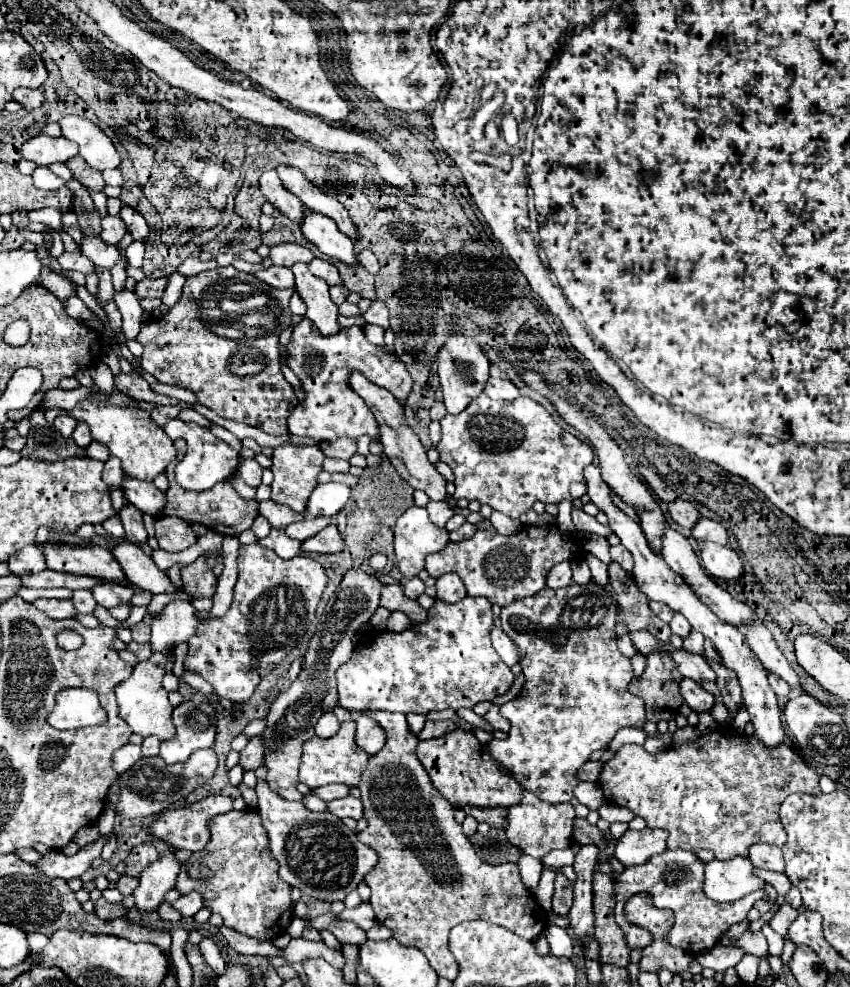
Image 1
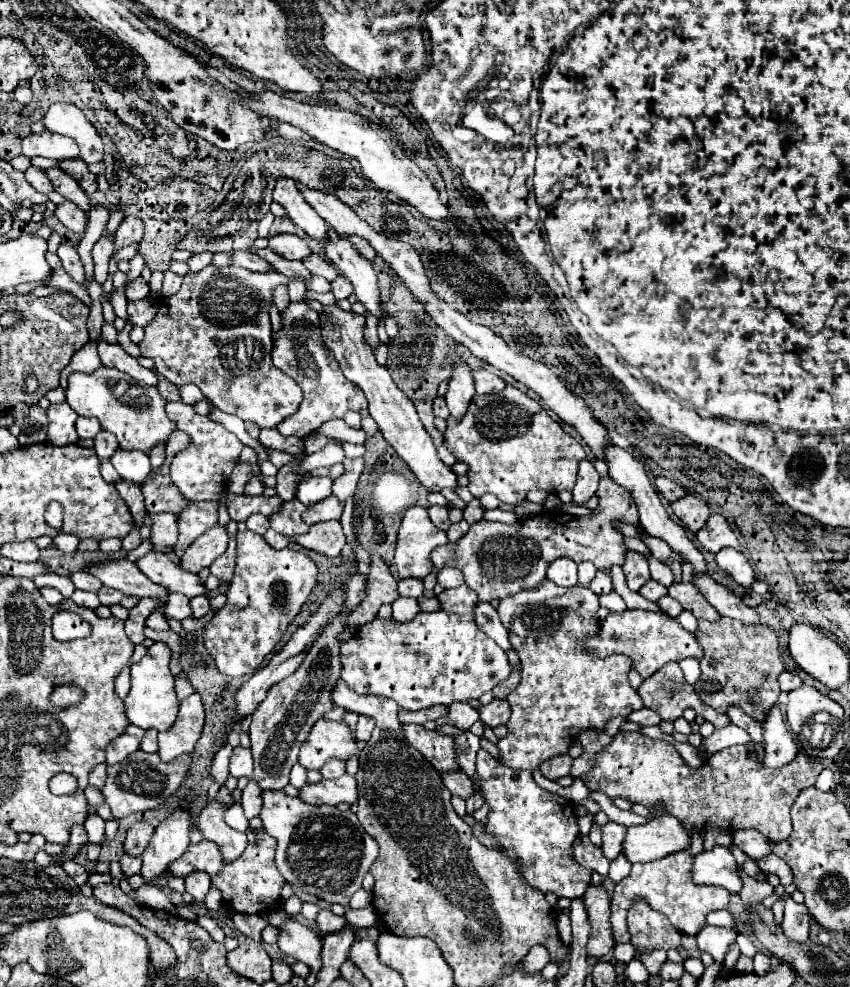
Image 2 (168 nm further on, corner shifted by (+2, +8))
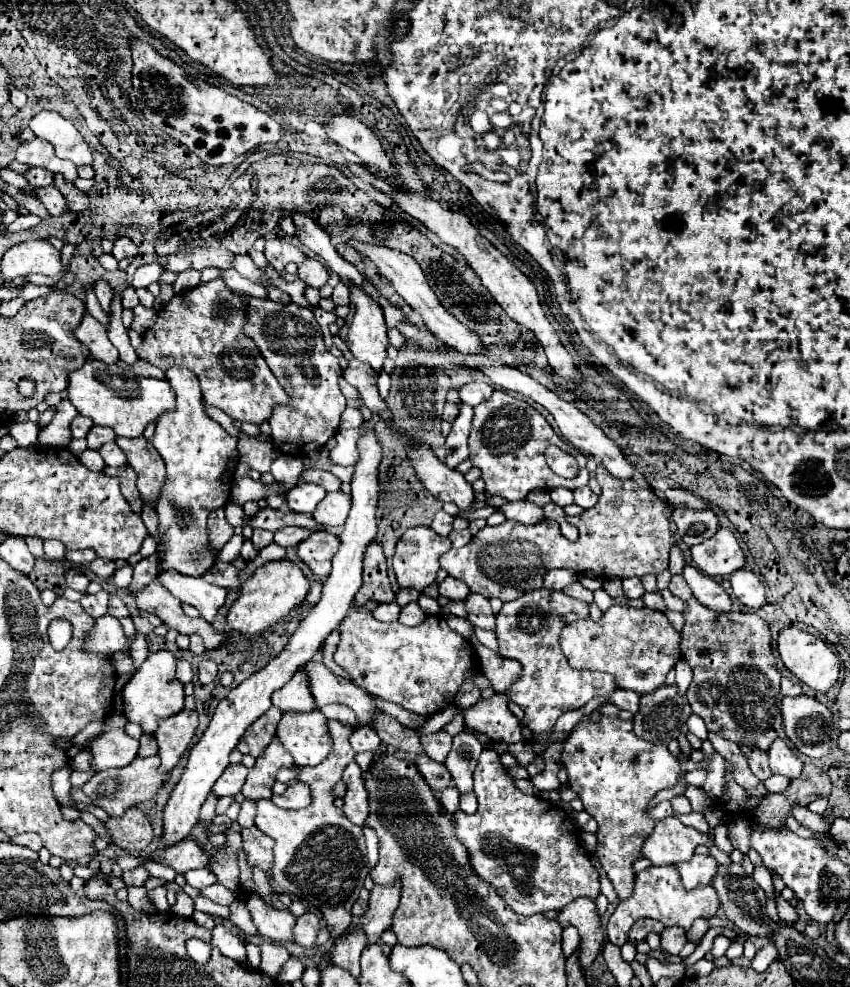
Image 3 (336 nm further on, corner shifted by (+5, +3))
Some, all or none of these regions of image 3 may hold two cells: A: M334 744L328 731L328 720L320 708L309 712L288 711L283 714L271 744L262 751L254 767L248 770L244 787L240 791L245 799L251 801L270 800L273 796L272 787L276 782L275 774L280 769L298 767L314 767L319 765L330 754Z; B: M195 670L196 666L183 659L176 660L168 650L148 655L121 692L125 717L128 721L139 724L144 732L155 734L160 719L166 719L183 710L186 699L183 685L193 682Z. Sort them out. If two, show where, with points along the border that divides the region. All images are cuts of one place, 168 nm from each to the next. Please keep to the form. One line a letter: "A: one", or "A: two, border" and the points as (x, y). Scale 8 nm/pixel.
A: two, border (275, 736), (292, 756), (294, 765)
B: two, border (176, 660), (175, 675), (183, 684)

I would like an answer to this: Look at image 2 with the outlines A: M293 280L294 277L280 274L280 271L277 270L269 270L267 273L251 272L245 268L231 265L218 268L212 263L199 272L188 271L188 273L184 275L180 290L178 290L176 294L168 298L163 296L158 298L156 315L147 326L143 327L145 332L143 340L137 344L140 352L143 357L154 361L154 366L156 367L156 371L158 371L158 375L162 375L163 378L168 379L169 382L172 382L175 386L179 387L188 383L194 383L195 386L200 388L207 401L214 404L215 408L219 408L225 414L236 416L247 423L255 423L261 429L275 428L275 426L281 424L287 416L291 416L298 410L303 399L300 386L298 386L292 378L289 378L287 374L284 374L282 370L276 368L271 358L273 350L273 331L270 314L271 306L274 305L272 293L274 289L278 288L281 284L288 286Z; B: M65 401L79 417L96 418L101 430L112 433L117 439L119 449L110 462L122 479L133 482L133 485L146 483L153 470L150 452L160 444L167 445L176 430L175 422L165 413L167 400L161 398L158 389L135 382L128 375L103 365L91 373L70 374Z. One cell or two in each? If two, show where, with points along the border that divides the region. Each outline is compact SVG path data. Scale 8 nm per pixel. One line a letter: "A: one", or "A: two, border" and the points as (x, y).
A: one
B: two, border (119, 449), (137, 449), (148, 454)

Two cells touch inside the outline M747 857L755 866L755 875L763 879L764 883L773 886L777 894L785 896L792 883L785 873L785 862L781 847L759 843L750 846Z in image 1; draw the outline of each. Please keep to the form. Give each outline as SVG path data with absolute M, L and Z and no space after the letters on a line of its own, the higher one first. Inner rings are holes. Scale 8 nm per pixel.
M759 843L750 846L747 857L755 869L785 872L785 862L781 847Z
M755 869L755 875L761 877L764 883L768 883L773 886L776 889L777 894L783 897L793 886L792 883L790 883L789 878L786 876L785 872L774 872L771 870Z

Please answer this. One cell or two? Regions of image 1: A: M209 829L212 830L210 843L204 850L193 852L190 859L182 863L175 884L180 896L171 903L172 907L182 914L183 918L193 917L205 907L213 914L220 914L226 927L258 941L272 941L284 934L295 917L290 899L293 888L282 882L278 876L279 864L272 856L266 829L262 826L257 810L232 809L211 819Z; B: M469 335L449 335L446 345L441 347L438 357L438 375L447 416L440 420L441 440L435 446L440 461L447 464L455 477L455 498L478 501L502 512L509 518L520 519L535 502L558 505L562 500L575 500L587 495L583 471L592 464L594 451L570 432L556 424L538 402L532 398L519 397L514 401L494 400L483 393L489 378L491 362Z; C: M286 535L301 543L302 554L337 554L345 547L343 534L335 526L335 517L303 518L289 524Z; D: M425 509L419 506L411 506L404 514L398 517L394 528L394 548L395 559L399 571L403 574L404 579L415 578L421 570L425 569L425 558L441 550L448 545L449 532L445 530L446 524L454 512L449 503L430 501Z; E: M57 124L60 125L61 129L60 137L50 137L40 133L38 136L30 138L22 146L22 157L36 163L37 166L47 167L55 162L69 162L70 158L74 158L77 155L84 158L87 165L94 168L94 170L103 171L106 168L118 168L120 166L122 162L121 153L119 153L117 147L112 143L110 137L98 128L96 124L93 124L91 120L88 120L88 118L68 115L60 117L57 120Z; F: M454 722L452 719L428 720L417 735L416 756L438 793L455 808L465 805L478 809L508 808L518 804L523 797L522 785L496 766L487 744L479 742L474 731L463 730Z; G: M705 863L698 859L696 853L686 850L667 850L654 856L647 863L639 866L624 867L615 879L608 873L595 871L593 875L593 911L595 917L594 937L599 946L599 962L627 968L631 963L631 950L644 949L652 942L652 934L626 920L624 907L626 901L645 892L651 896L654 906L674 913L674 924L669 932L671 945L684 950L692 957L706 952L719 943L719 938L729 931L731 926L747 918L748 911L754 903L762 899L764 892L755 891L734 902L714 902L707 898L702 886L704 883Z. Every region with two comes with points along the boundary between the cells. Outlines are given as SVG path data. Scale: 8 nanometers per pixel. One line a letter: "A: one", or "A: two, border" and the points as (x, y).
A: two, border (180, 895), (194, 889), (203, 899), (204, 906)
B: two, border (482, 393), (458, 413), (447, 414)
C: two, border (334, 523), (326, 525), (313, 536), (300, 542)
D: two, border (425, 508), (429, 519), (438, 527), (444, 529)
E: two, border (60, 135), (73, 141), (78, 146), (79, 154)
F: two, border (457, 727), (439, 737), (431, 737), (419, 741)
G: two, border (614, 879), (612, 885), (615, 899), (614, 920), (621, 929), (626, 947), (630, 951)

